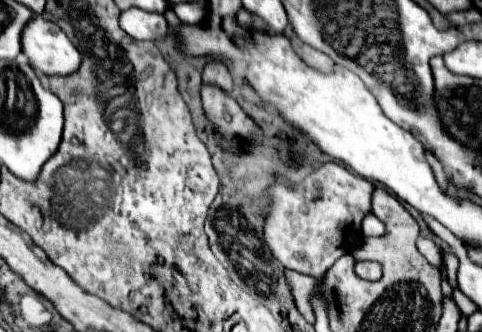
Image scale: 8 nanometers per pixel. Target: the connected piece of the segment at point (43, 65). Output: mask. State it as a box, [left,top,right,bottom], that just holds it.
[23,16,81,76]

